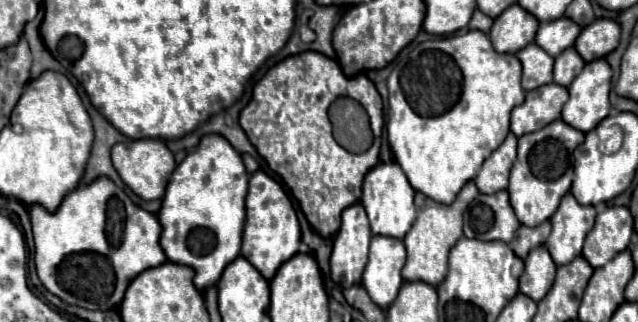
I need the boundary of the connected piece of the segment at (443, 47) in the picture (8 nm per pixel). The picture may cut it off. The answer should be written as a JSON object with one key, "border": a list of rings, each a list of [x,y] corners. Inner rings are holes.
{"border":[[[468,31],[464,35],[450,35],[430,39],[408,53],[400,53],[388,77],[388,115],[386,131],[396,163],[406,173],[412,189],[424,193],[438,203],[452,203],[464,183],[472,181],[486,157],[510,133],[510,111],[524,103],[524,89],[520,85],[520,61],[516,55],[496,53],[486,33]]]}

